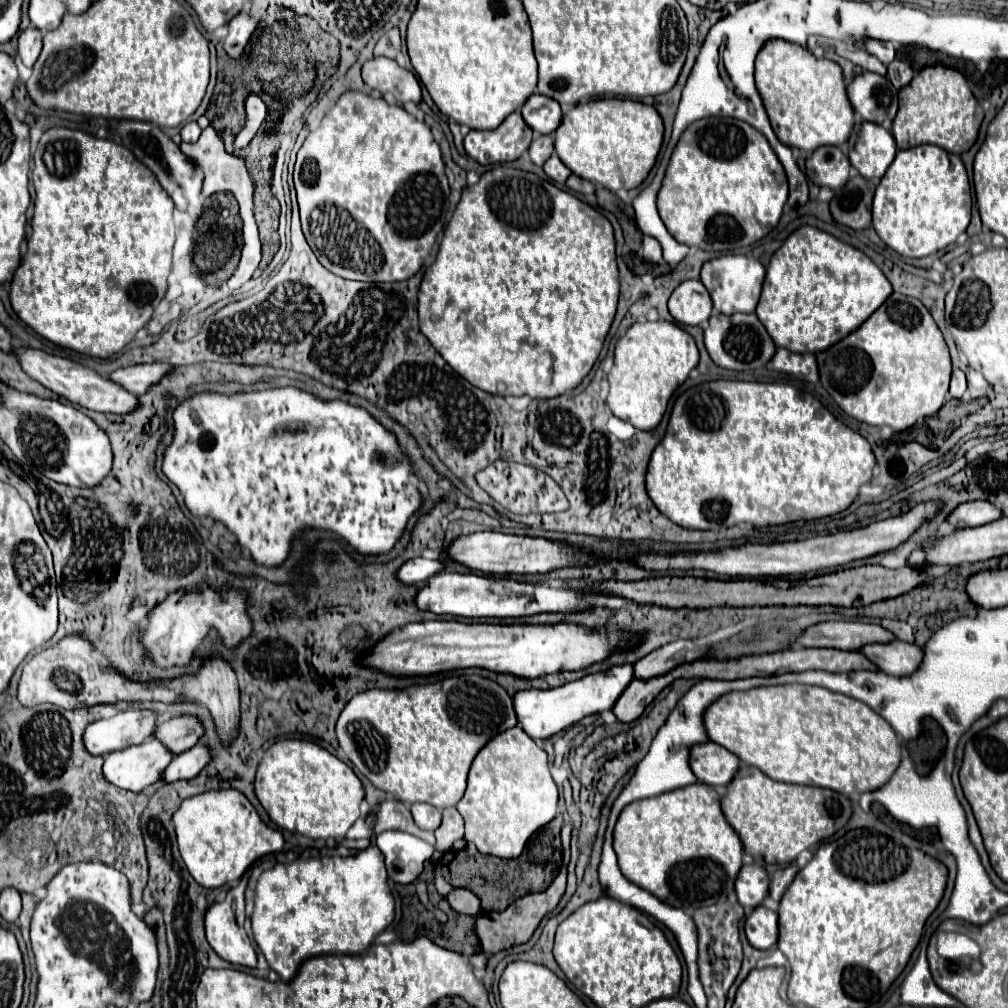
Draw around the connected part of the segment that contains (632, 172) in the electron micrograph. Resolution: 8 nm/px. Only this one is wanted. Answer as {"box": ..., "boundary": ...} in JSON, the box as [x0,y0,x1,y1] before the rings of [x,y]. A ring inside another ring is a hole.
{"box":[556,98,664,192],"boundary":[[[610,98],[610,100],[592,100],[590,104],[576,104],[570,112],[562,116],[560,126],[556,128],[556,154],[558,158],[580,178],[598,182],[610,192],[616,192],[620,188],[630,190],[644,182],[650,168],[656,162],[658,150],[662,146],[664,136],[664,124],[660,114],[654,106],[646,106],[638,100],[630,98]]]}

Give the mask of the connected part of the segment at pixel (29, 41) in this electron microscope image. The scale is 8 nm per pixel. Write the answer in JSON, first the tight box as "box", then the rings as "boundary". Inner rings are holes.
{"box":[18,28,42,64],"boundary":[[[26,28],[18,38],[18,56],[24,64],[34,64],[42,50],[42,34],[36,28]]]}

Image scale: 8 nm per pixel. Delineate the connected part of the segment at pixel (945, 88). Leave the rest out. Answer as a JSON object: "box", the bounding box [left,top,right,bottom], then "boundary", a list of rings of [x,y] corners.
{"box":[892,66,984,154],"boundary":[[[926,66],[908,86],[900,90],[898,98],[900,108],[892,124],[892,136],[900,150],[918,144],[934,144],[948,152],[962,154],[976,142],[984,110],[958,70],[946,66]]]}

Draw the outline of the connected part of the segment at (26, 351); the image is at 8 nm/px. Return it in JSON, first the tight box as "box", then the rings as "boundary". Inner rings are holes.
{"box":[12,348,138,412],"boundary":[[[14,348],[12,352],[22,370],[32,376],[34,380],[38,380],[42,386],[46,386],[48,390],[56,392],[58,396],[64,396],[66,400],[70,402],[76,402],[84,408],[90,408],[90,410],[96,410],[96,412],[130,412],[138,406],[138,398],[130,392],[126,392],[122,386],[116,386],[114,382],[110,382],[108,378],[102,378],[100,374],[96,374],[94,370],[70,360],[70,358],[60,358],[60,356],[52,356],[44,350],[34,350],[34,348]]]}

